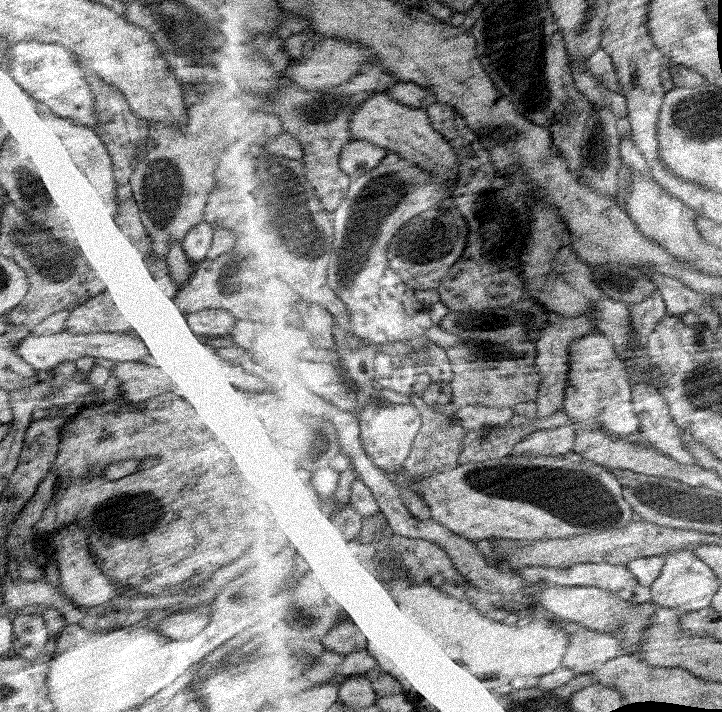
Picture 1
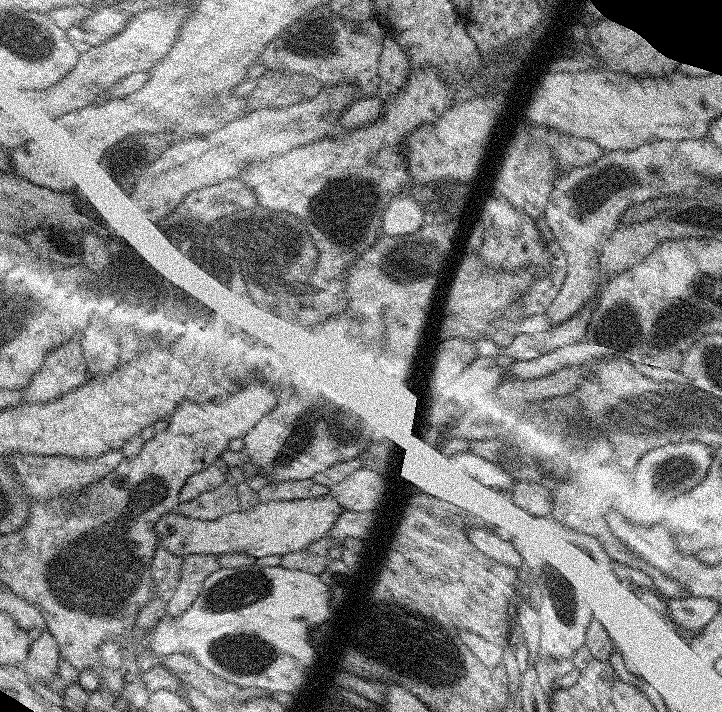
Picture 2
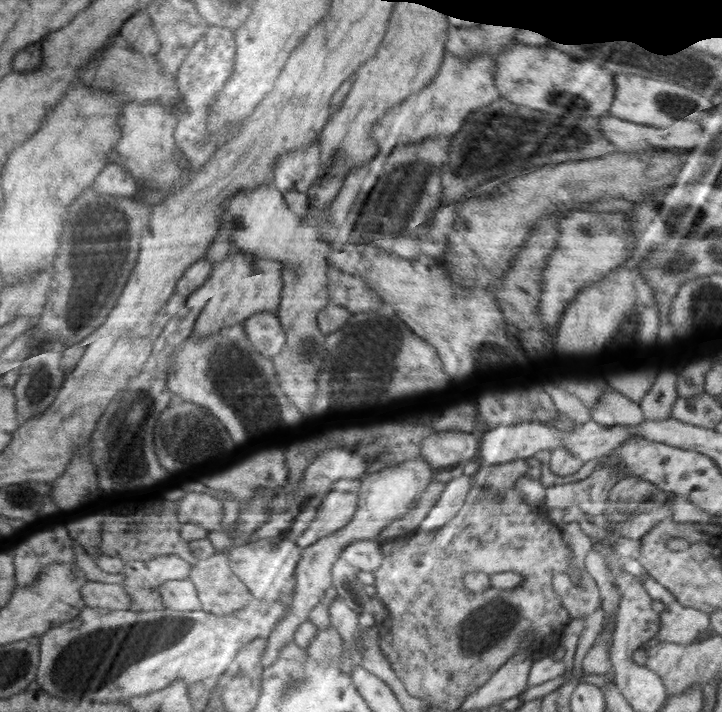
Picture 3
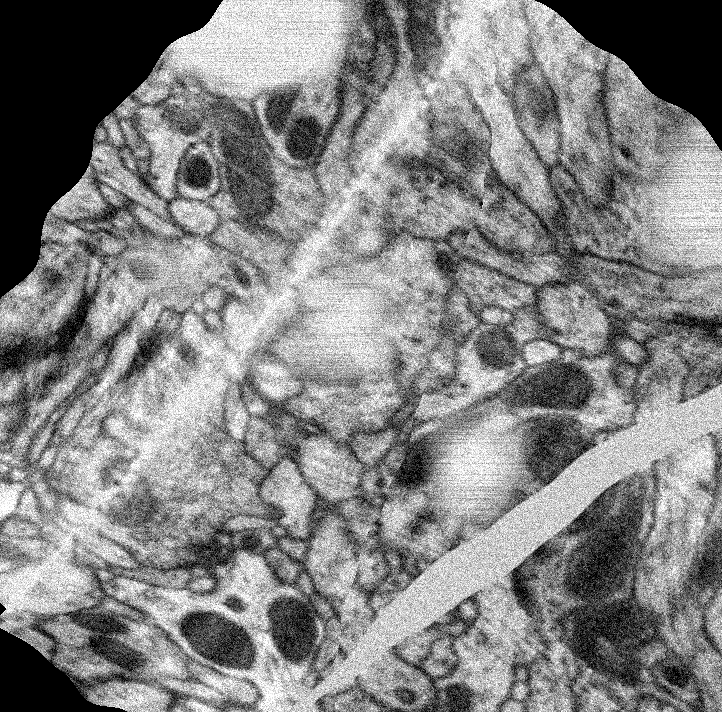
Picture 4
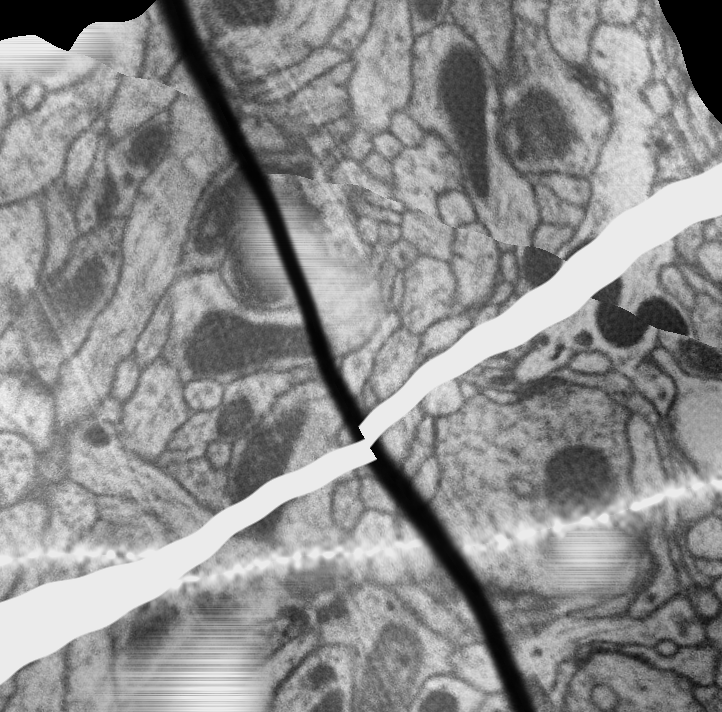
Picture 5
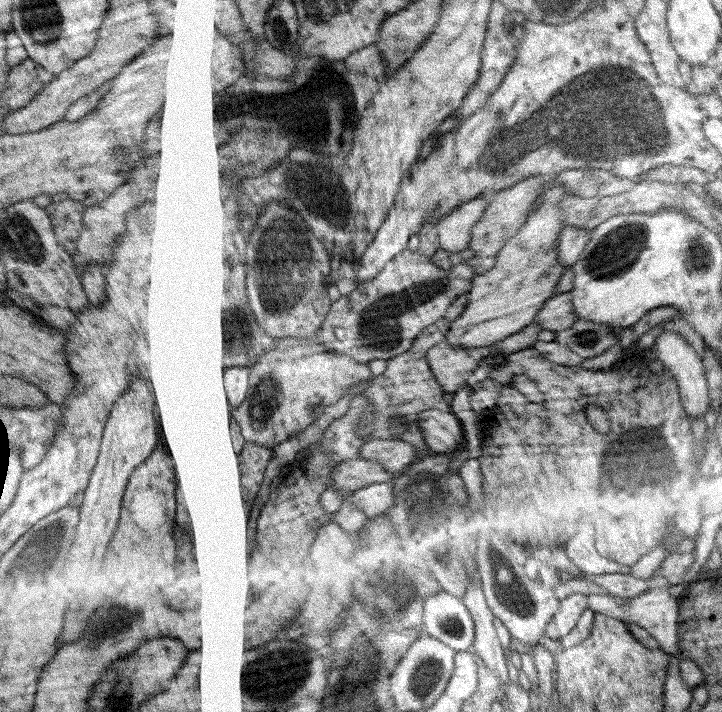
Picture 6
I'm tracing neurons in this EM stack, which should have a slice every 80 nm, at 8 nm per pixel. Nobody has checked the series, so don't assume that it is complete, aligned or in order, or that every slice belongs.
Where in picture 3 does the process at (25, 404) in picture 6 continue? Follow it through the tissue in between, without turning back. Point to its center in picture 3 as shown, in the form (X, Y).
(139, 78)

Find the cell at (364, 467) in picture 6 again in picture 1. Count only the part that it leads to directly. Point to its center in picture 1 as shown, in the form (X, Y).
(228, 209)

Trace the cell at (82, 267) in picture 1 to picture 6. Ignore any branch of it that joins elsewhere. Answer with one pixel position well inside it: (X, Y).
(372, 651)

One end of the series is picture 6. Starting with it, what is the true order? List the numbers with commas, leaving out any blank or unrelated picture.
6, 2, 4, 5, 3, 1

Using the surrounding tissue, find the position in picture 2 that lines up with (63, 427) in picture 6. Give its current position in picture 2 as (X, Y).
(489, 39)

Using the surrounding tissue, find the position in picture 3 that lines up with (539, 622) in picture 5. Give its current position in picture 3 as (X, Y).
(589, 530)

